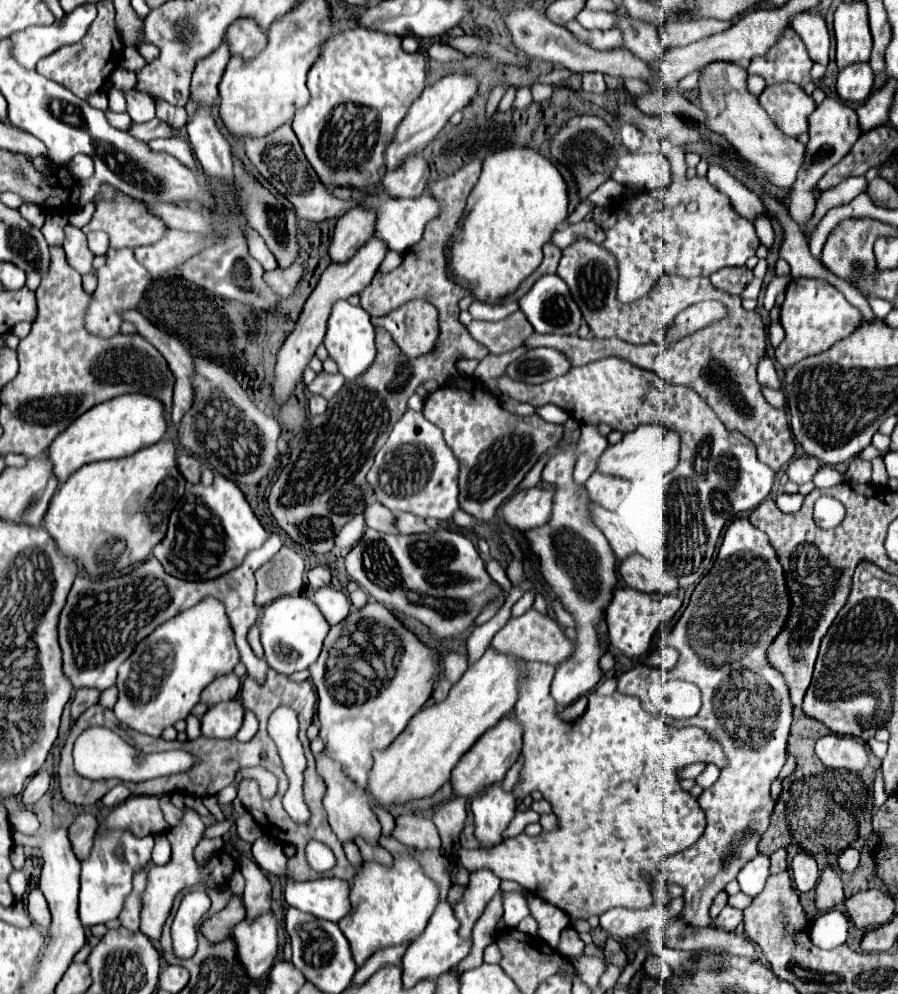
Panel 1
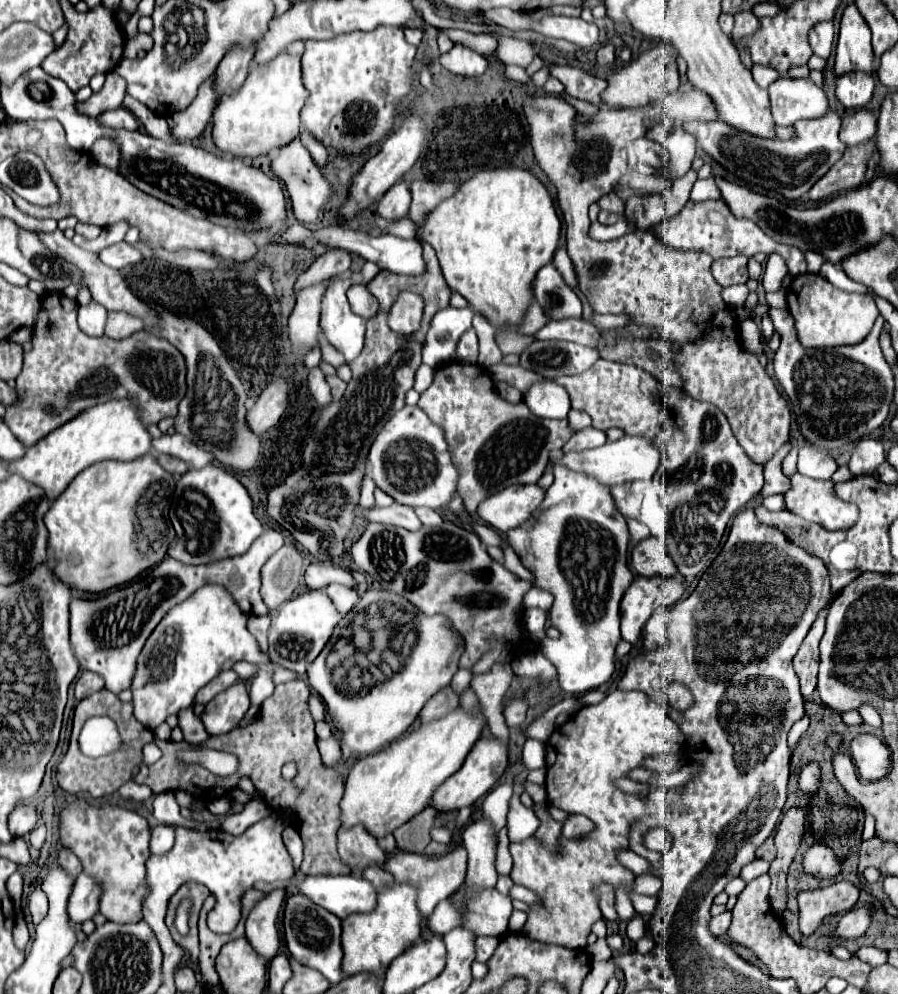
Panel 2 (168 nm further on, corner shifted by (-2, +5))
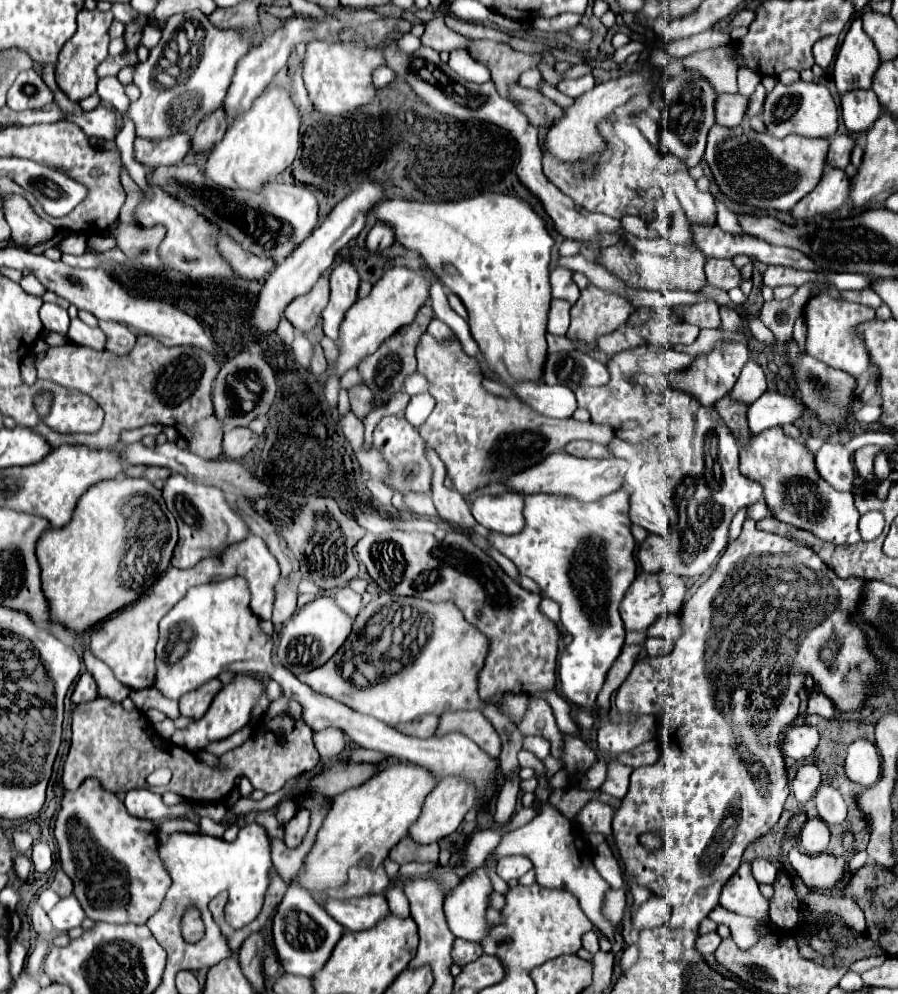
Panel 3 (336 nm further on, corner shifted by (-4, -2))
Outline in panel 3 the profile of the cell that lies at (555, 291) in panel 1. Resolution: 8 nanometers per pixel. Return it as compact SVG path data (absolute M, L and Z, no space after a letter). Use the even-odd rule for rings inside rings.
M554 269L550 273L550 283L552 283L554 299L566 299L574 305L580 297L580 291L578 291L578 285L574 283L572 275L574 275L572 269Z

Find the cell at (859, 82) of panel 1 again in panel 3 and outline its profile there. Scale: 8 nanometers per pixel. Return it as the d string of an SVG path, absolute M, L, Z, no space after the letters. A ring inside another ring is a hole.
M854 89L852 93L842 95L840 107L844 125L852 133L868 131L880 117L880 103L876 101L876 93L870 89Z

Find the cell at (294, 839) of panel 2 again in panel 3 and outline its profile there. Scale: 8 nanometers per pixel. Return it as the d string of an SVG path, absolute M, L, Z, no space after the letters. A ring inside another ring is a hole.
M296 883L288 885L286 895L278 903L276 913L272 917L272 945L286 973L312 977L312 973L320 969L324 961L328 961L328 955L332 953L342 933L344 927L338 921L334 921L306 889L302 889Z

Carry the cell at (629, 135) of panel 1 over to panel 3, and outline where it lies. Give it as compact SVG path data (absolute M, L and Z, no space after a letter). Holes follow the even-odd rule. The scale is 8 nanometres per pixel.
M688 173L672 175L672 189L690 223L702 221L702 225L708 225L708 221L712 221L712 225L716 225L716 201L712 193L698 191Z

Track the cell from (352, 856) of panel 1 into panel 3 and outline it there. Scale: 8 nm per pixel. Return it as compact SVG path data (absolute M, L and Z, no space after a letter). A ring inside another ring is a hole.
M390 887L386 891L386 899L388 899L388 905L390 905L390 911L398 917L408 917L410 911L408 911L408 899L404 895L404 891L400 887Z

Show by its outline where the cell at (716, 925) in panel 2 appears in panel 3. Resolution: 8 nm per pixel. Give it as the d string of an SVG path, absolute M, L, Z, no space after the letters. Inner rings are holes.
M708 933L708 935L702 935L700 939L696 939L696 951L702 953L702 955L710 955L716 951L716 947L720 945L720 937L718 933Z

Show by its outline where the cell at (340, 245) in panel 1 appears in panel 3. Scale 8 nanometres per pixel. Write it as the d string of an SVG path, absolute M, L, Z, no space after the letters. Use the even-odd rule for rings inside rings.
M322 275L318 283L306 293L296 297L288 309L286 309L286 319L294 325L294 329L308 333L314 329L314 325L320 319L320 313L324 305L328 303L328 277Z

